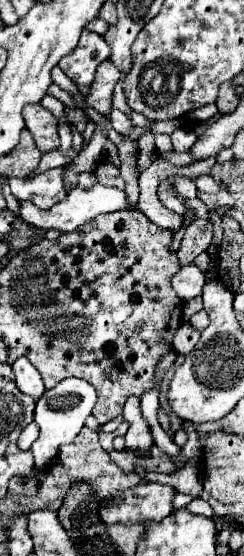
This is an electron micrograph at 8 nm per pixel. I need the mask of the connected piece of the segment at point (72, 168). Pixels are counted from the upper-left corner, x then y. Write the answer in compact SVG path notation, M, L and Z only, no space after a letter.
M96 126L88 146L68 164L64 166L62 170L62 176L64 176L64 188L66 192L70 192L72 188L78 186L78 176L82 172L94 172L96 170L96 164L98 164L98 158L100 158L100 152L102 152L102 146L106 144L106 134L102 128Z

